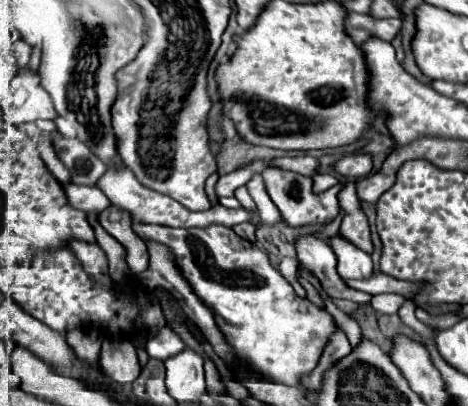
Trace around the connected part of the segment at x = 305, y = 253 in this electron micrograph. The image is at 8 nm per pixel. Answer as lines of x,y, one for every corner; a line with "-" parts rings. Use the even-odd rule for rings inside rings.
303,235
295,243
295,249
297,249
297,259
299,259
301,267
307,269
311,275
315,275
321,281
327,297
349,299
359,305
365,305
371,299
371,295
359,293
359,291
343,285
343,279
339,277
339,273
335,269
335,265
337,265
335,253
325,241
315,239
313,235

